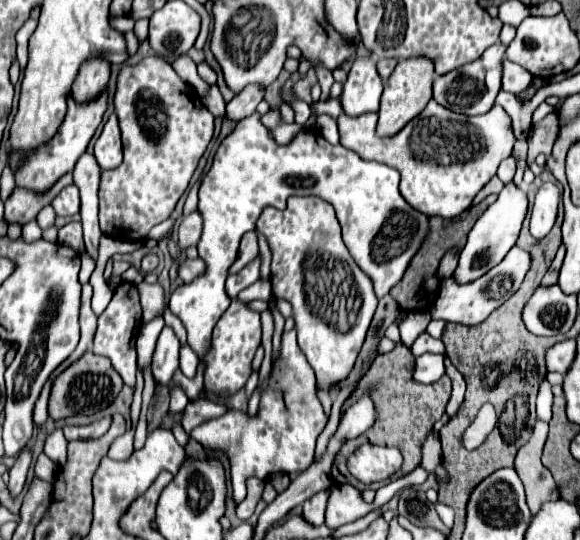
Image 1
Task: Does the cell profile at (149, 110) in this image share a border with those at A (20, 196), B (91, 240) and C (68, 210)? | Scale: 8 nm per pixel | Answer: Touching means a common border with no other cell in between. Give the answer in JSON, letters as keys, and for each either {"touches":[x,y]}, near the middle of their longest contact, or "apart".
{"A":"apart","B":{"touches":[98,203]},"C":"apart"}

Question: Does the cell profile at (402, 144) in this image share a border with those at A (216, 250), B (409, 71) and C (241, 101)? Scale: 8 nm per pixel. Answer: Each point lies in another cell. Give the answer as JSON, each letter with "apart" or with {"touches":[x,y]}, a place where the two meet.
{"A":{"touches":[390,167]},"B":{"touches":[402,128]},"C":"apart"}

